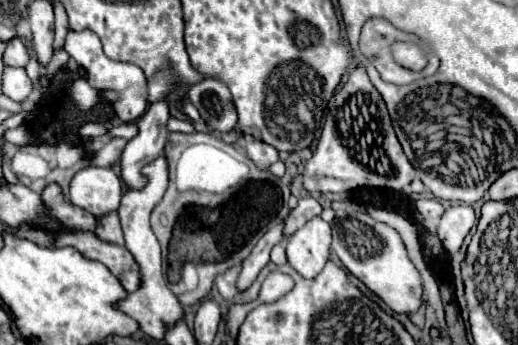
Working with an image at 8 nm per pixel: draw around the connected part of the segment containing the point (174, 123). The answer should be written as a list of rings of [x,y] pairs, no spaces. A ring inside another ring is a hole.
[[[170,118],[166,128],[168,128],[168,134],[172,134],[172,132],[194,132],[194,126],[190,122],[182,122],[178,118]]]

